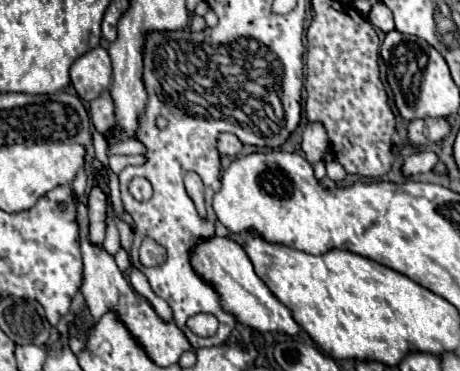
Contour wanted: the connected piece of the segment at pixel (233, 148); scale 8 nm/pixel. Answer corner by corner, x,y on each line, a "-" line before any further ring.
220,134
218,136
218,152
224,156
236,156
242,150
242,142
234,134

